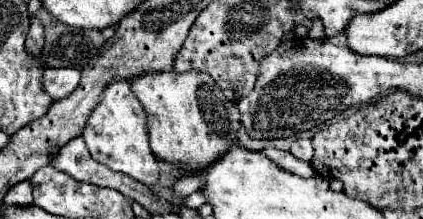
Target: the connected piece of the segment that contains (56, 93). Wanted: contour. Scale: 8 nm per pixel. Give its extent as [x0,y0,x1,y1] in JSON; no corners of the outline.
[43,68,81,100]

